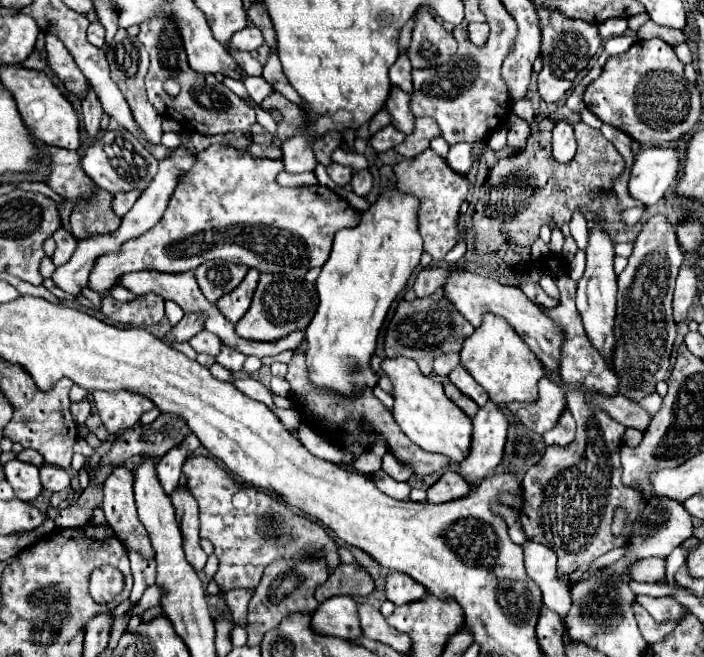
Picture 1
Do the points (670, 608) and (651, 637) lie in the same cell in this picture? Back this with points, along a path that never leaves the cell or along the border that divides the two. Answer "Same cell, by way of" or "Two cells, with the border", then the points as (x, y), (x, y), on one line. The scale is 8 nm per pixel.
Two cells, with the border (637, 602), (643, 605), (657, 622), (679, 620)

